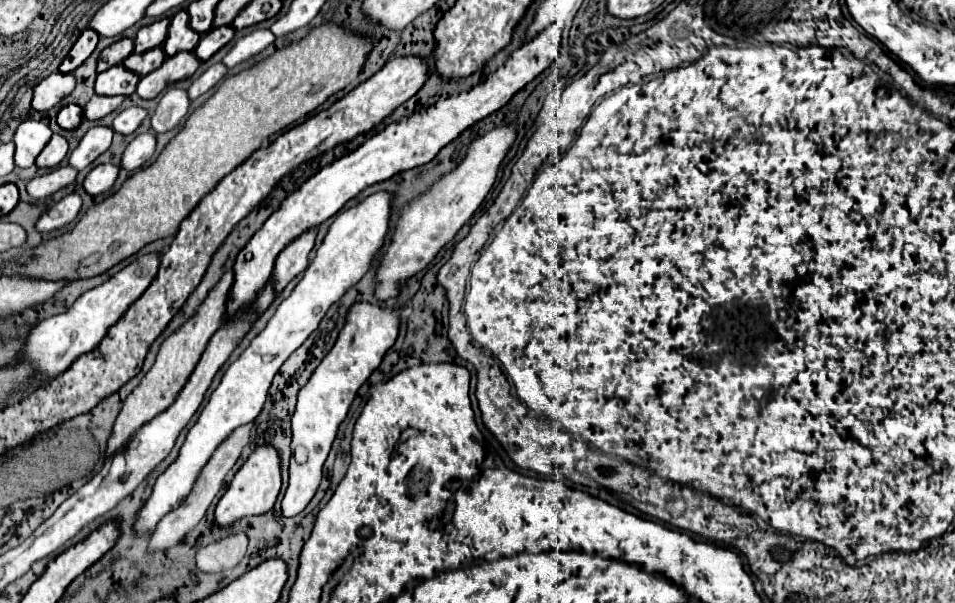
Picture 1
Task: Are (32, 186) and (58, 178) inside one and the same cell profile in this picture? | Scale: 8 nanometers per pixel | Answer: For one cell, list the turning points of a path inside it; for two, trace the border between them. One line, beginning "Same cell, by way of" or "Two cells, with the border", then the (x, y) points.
Same cell, by way of (45, 181)

